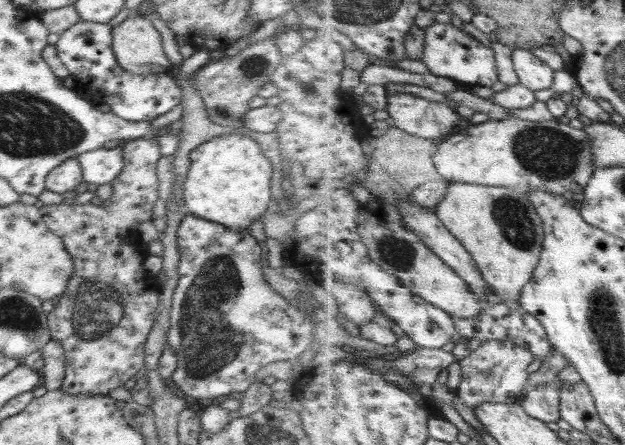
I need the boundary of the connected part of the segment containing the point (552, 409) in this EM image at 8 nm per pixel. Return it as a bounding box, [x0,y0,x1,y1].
[522,382,563,422]

